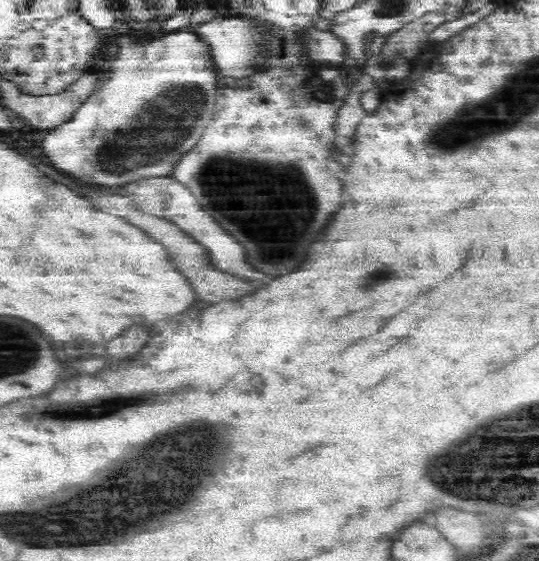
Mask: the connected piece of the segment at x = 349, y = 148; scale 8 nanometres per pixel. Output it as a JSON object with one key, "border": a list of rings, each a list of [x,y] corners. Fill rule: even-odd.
{"border":[[[344,99],[342,107],[336,111],[333,122],[333,145],[338,147],[340,154],[350,156],[353,151],[352,133],[360,119],[365,116],[365,110],[358,99]]]}

